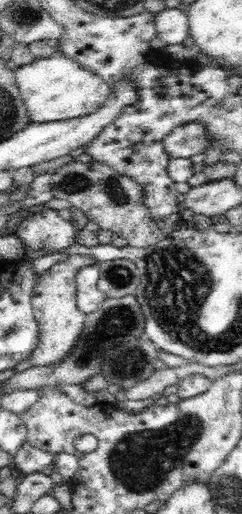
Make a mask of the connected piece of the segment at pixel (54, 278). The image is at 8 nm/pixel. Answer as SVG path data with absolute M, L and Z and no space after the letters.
M74 254L69 255L65 261L58 262L40 274L36 287L32 289L32 309L38 322L38 343L29 361L32 366L56 365L64 357L70 355L78 337L81 337L84 327L85 315L78 309L76 293L76 273L82 267L98 263L95 257Z

